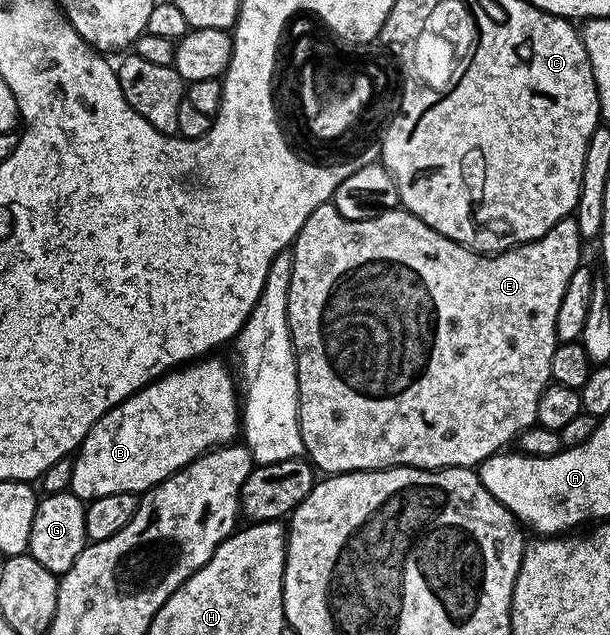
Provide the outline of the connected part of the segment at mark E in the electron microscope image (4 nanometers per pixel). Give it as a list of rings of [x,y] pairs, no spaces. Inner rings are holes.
[[[329,202],[318,206],[296,235],[290,249],[292,273],[290,274],[290,298],[288,299],[288,325],[292,345],[296,351],[296,373],[300,395],[300,429],[304,443],[304,456],[321,473],[366,472],[377,468],[470,468],[475,469],[508,444],[520,433],[536,424],[540,395],[548,387],[550,358],[558,343],[556,323],[558,306],[562,306],[562,294],[570,286],[574,270],[581,267],[580,231],[574,218],[557,222],[542,238],[529,244],[505,247],[497,256],[483,252],[471,252],[466,246],[438,234],[426,222],[412,212],[397,206],[379,216],[367,220],[347,220],[338,214],[336,205]]]

